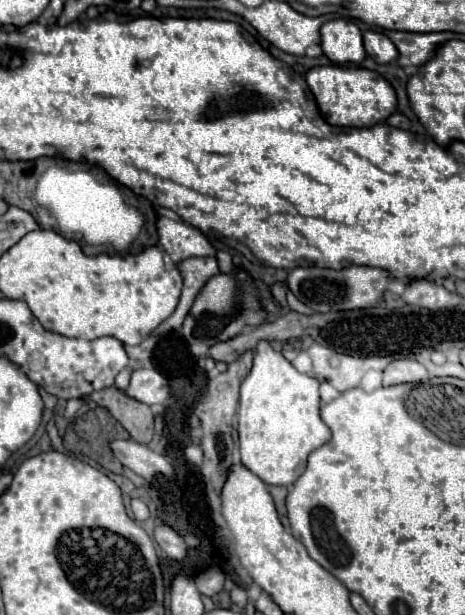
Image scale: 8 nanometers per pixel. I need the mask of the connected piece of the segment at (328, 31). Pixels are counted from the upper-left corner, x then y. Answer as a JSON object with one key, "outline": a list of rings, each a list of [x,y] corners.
{"outline":[[[333,19],[321,27],[321,49],[333,63],[361,63],[365,59],[361,29],[343,19]]]}

